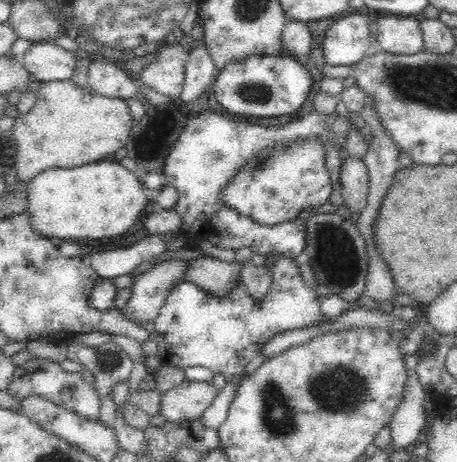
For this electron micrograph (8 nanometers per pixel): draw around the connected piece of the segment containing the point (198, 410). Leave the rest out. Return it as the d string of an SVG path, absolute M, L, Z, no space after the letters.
M184 380L182 384L161 393L159 414L174 423L196 420L201 418L217 394L213 383Z

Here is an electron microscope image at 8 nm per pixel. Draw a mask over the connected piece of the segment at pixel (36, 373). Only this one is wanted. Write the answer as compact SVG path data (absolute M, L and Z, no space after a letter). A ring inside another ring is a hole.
M30 358L21 366L16 366L10 384L5 390L10 396L22 400L30 394L38 394L46 400L73 411L82 418L96 421L100 414L99 394L94 387L84 381L81 373L66 372L60 363L50 361L48 358Z

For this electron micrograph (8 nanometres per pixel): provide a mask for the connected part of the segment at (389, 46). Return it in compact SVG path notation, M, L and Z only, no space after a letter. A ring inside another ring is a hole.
M386 15L374 18L373 38L382 46L382 50L392 54L416 54L422 51L423 38L419 16Z

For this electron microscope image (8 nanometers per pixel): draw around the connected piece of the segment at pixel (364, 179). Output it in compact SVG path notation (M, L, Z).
M352 157L343 160L339 182L344 204L351 213L362 213L366 209L369 194L369 171L364 158Z

